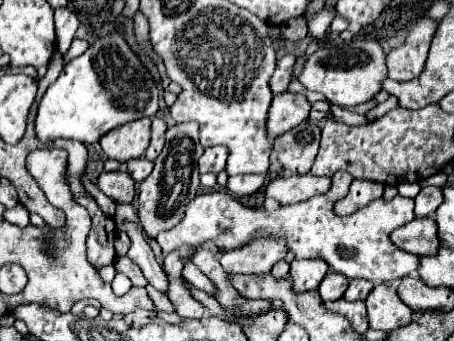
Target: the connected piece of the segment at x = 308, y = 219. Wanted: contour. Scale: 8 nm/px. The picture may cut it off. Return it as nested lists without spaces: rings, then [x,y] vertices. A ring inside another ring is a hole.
[[[338,171],[331,179],[331,193],[307,199],[303,203],[279,207],[275,211],[245,207],[227,191],[197,195],[187,205],[181,223],[175,229],[159,233],[157,243],[165,255],[171,253],[173,249],[185,251],[191,245],[201,247],[207,241],[213,241],[221,251],[231,251],[235,247],[241,247],[243,243],[249,243],[259,235],[283,235],[297,259],[323,257],[333,271],[349,279],[361,277],[379,285],[413,273],[415,267],[419,265],[419,257],[403,249],[395,249],[395,245],[389,239],[389,233],[393,229],[401,227],[403,223],[409,223],[415,217],[413,199],[399,199],[399,195],[391,201],[375,199],[347,217],[337,217],[333,213],[333,205],[335,201],[347,195],[353,177],[347,171]]]

